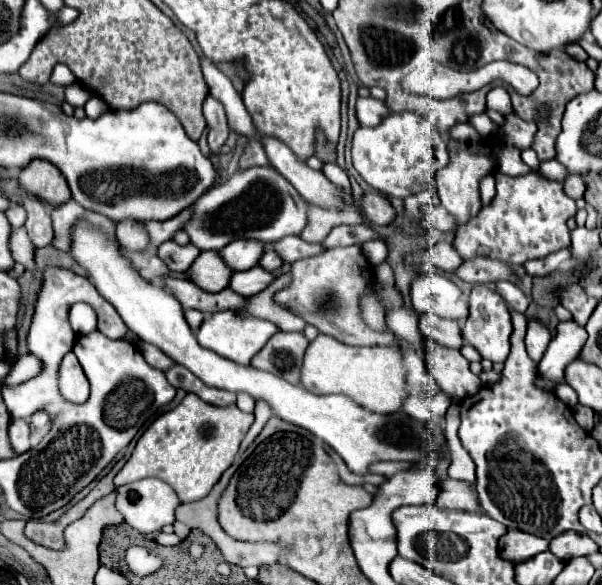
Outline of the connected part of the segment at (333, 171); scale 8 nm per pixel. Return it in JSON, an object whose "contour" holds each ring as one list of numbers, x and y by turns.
{"contour":[[324,164,324,176,326,176,330,182,339,182,339,186,350,186,346,172,344,172,338,164]]}

